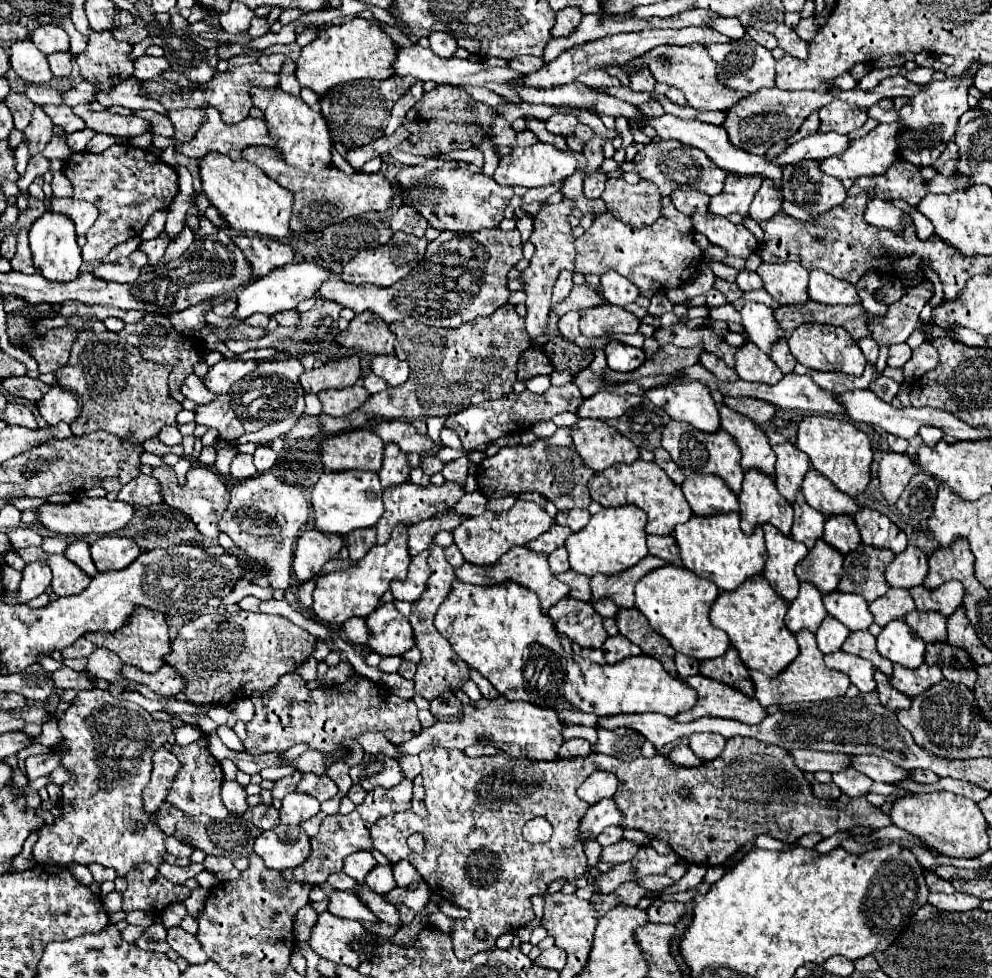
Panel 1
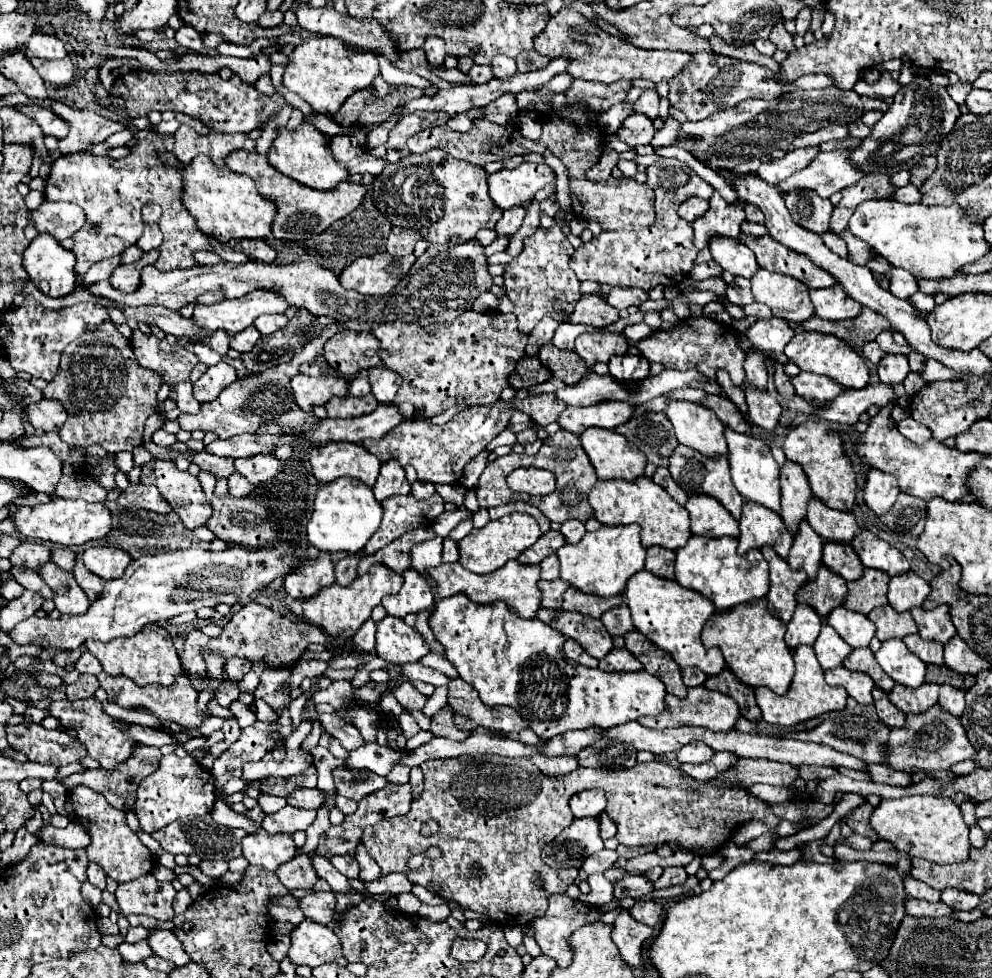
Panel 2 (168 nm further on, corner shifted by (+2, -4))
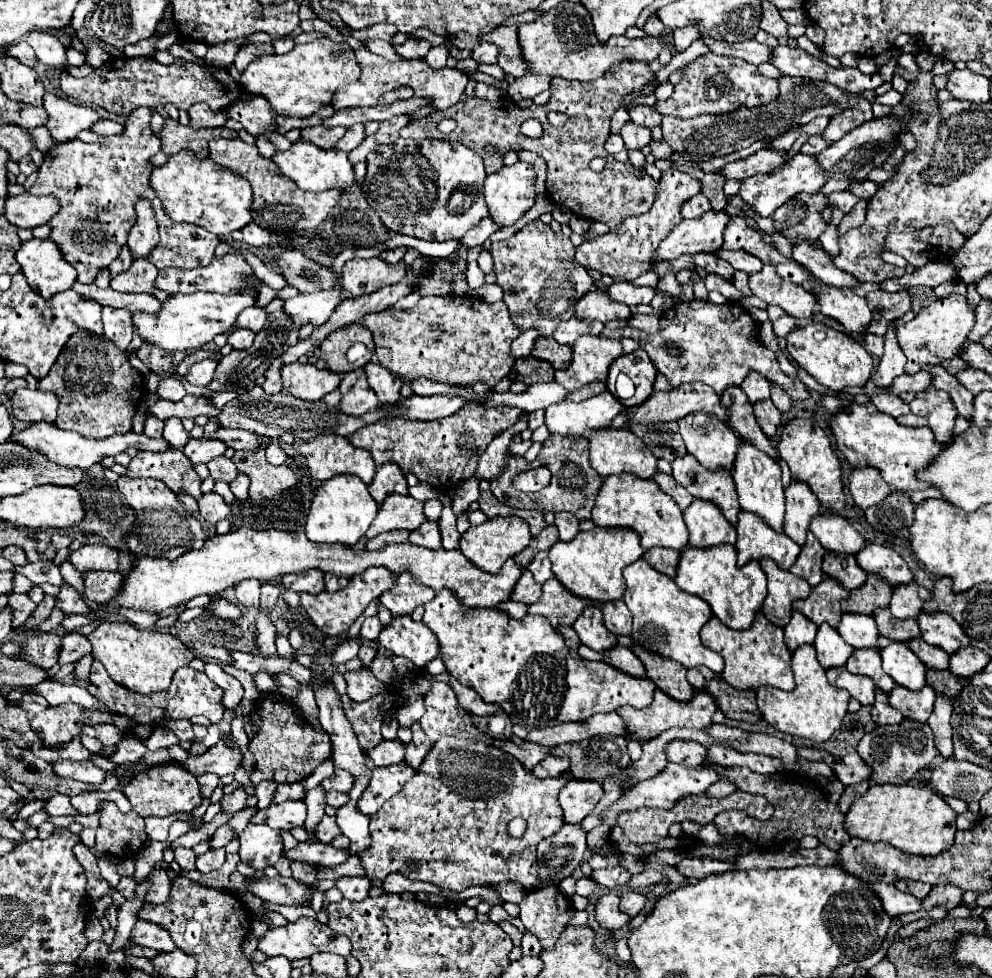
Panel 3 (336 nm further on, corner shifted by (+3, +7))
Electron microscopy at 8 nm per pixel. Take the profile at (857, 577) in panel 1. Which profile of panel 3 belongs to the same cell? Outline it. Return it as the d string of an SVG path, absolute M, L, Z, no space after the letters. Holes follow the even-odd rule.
M867 576L867 582L853 590L849 600L841 604L843 612L853 614L867 614L873 616L877 608L887 608L891 600L891 586L885 584L885 580L879 580L879 576Z

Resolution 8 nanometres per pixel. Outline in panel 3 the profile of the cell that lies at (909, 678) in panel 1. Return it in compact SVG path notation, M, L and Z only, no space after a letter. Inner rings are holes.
M895 686L893 692L889 694L889 704L893 708L897 708L905 718L909 718L913 722L927 722L927 718L933 712L935 692L929 686L925 686L925 688L917 690L917 692Z

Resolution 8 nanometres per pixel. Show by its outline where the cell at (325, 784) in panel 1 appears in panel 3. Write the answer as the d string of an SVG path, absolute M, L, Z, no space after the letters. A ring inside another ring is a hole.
M295 782L295 784L279 784L271 802L281 804L281 802L287 802L287 800L301 800L303 794L305 794L305 788L303 788L301 782Z

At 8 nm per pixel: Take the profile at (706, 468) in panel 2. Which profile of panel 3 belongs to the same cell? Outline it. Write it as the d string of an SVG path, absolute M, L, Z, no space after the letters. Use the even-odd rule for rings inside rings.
M687 454L673 462L673 478L693 498L707 500L707 502L713 502L715 506L719 506L731 526L737 524L737 514L739 514L737 492L733 488L733 478L727 470L711 472L711 470L703 468L697 462L697 458Z

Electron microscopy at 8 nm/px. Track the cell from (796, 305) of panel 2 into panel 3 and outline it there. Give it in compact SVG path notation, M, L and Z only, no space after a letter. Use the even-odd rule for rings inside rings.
M765 264L761 272L749 276L749 288L757 298L765 300L767 304L781 306L789 316L795 318L809 318L815 310L815 296L799 284L781 280L771 264Z

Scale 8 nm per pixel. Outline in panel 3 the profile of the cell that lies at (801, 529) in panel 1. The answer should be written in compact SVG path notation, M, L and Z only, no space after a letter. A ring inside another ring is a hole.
M809 532L807 534L807 544L805 544L805 548L801 548L801 554L799 554L797 562L793 564L791 572L799 578L805 578L809 582L809 586L815 588L823 580L823 570L821 570L823 556L825 556L825 548Z

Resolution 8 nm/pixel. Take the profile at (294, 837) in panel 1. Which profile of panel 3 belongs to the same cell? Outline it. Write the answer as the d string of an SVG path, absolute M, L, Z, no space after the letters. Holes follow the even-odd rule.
M247 824L247 828L239 834L239 842L241 862L253 866L255 870L273 866L281 858L281 834L265 824Z

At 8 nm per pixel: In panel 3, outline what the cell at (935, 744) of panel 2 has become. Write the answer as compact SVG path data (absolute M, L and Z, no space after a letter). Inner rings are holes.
M903 720L899 726L877 726L865 734L857 746L857 754L873 768L869 776L875 784L903 784L911 780L921 768L925 768L939 752L933 744L933 732L927 724Z

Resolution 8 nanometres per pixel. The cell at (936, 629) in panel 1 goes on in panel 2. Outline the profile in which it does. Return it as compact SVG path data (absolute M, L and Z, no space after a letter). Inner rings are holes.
M918 633L906 635L904 643L924 663L934 663L934 665L944 663L944 647L942 647L942 643L930 643L930 639L918 639Z

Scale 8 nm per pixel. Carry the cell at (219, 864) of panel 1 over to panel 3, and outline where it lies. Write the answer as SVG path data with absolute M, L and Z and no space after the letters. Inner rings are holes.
M219 848L219 850L215 850L215 852L209 850L209 852L201 854L201 856L197 856L195 868L197 868L199 872L211 872L211 870L221 868L223 862L225 862L225 848Z

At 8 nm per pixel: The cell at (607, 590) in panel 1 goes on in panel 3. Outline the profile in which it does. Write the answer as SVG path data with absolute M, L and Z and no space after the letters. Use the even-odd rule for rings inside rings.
M551 578L551 580L547 580L543 584L541 600L527 606L527 614L531 614L531 616L537 614L537 616L547 618L553 628L557 628L557 626L573 626L577 616L589 604L593 604L593 602L571 596L571 592L567 592L561 586L559 580Z

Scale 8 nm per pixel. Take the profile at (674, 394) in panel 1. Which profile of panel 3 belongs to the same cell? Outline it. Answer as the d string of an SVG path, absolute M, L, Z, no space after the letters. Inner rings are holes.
M705 412L681 418L679 432L685 440L687 452L695 456L707 470L733 470L739 438L717 416Z

